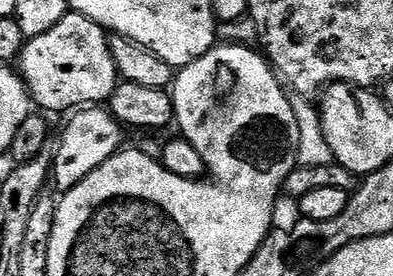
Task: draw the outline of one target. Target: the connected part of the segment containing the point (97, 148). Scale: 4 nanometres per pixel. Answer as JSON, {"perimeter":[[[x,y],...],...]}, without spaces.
{"perimeter":[[[84,107],[74,110],[67,119],[67,126],[59,137],[59,146],[53,149],[51,158],[51,181],[59,188],[60,194],[77,187],[77,183],[81,183],[90,173],[97,171],[101,163],[105,163],[124,148],[124,126],[120,125],[118,119],[106,108]]]}

